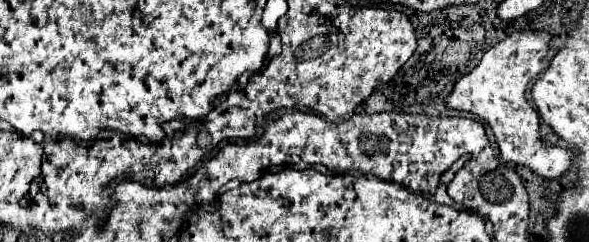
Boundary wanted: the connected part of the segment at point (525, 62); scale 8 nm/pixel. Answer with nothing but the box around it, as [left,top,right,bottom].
[447,31,573,179]

